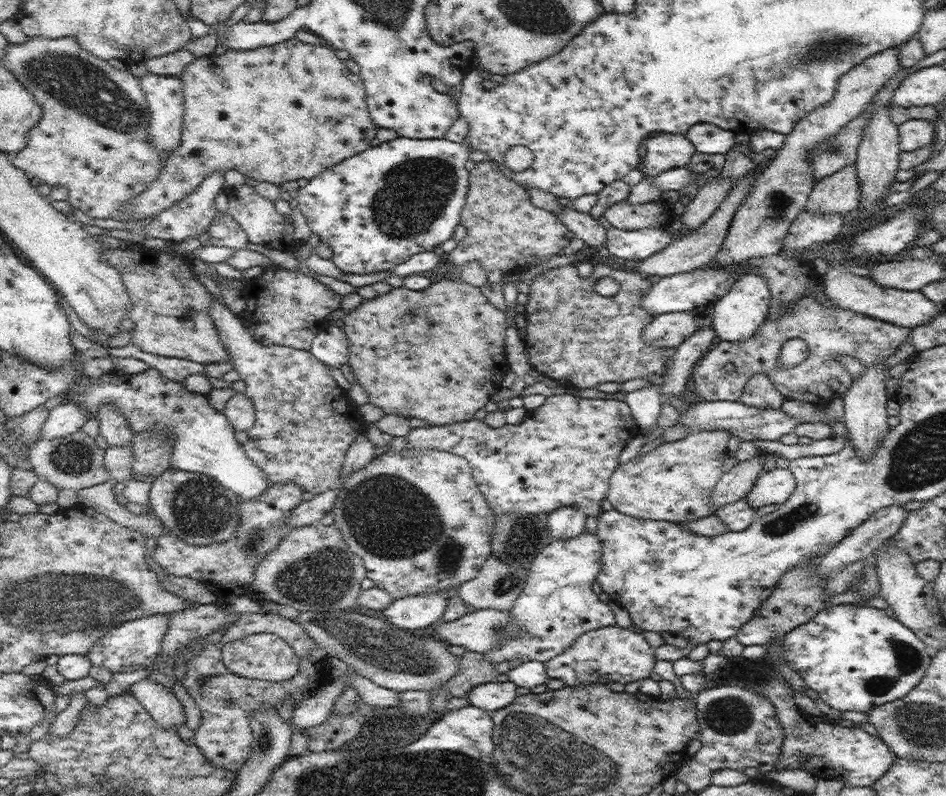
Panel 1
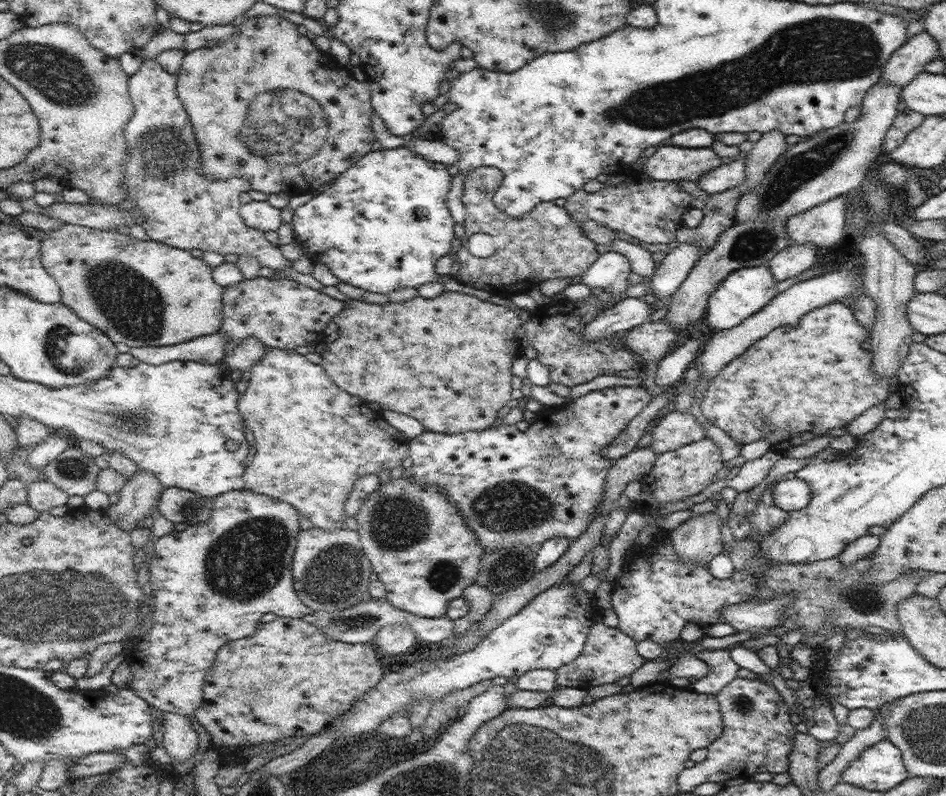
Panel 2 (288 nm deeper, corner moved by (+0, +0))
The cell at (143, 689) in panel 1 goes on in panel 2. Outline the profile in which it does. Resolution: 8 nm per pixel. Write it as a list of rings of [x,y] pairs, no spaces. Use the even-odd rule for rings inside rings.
[[[161,712],[161,730],[163,730],[161,746],[171,756],[173,764],[179,764],[195,754],[199,734],[189,724],[189,718]]]

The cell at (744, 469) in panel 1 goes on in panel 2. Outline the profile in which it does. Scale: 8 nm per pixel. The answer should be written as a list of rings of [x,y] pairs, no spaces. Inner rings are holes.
[[[713,512],[697,514],[673,530],[673,550],[681,560],[709,564],[713,556],[723,552],[723,540],[719,534],[721,520]]]

